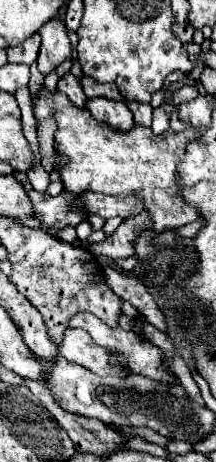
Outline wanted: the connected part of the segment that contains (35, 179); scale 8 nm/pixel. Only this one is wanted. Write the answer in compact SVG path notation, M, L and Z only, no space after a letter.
M34 167L34 169L32 169L32 171L28 171L26 175L28 175L28 181L30 181L32 189L36 189L36 191L44 191L44 189L48 187L48 183L50 183L48 173L46 173L46 171L42 171L40 167Z

